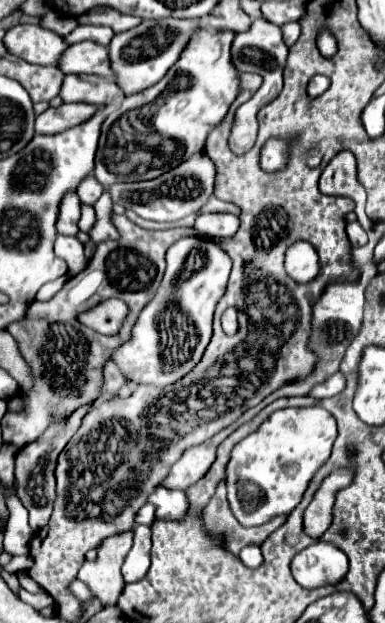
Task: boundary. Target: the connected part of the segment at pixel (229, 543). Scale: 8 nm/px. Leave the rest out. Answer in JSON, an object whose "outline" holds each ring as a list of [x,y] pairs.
{"outline":[[[210,500],[208,506],[204,508],[204,524],[210,532],[222,534],[224,544],[232,554],[238,554],[238,550],[250,542],[262,544],[268,534],[272,534],[276,528],[280,528],[286,522],[288,516],[276,516],[264,526],[258,528],[244,528],[240,522],[234,518],[228,500]]]}

